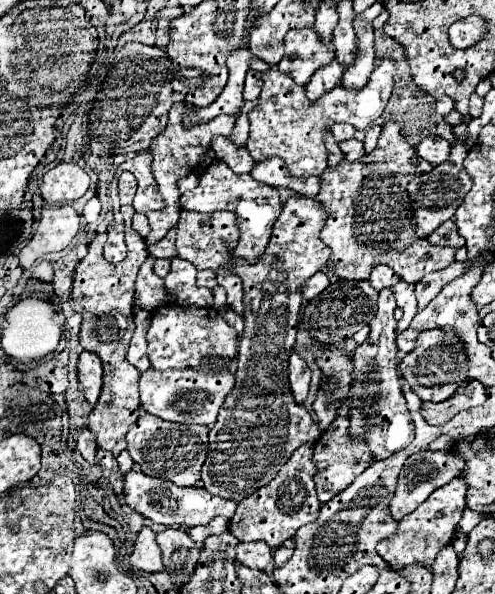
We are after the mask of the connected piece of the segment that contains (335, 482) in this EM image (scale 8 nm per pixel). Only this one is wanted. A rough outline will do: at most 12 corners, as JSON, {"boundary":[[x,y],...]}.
{"boundary":[[337,417],[315,443],[321,503],[349,487],[371,453]]}

